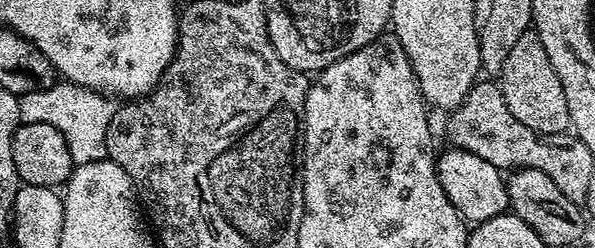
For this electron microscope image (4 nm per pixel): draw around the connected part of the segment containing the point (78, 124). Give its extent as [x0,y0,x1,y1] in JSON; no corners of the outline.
[18,80,116,166]

